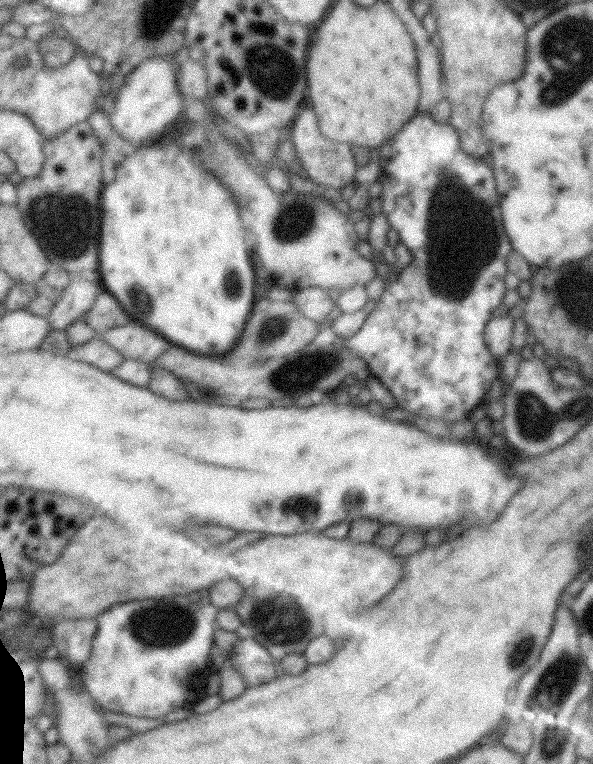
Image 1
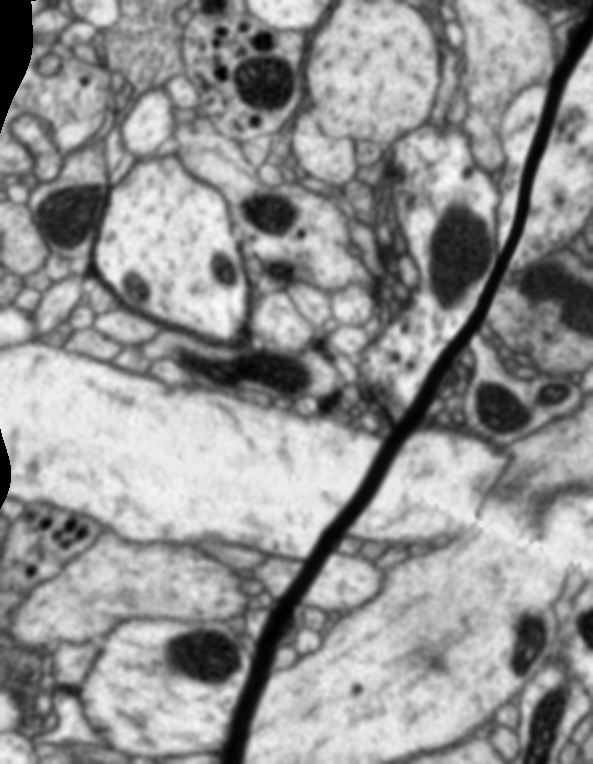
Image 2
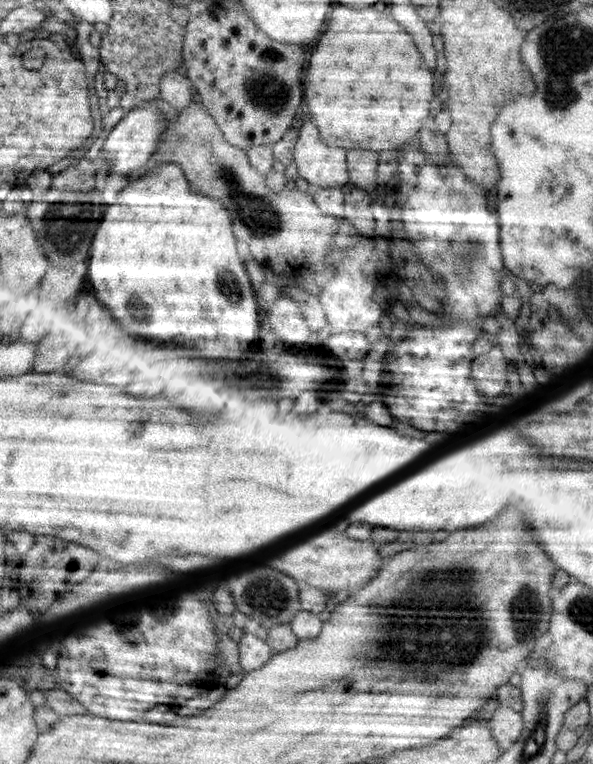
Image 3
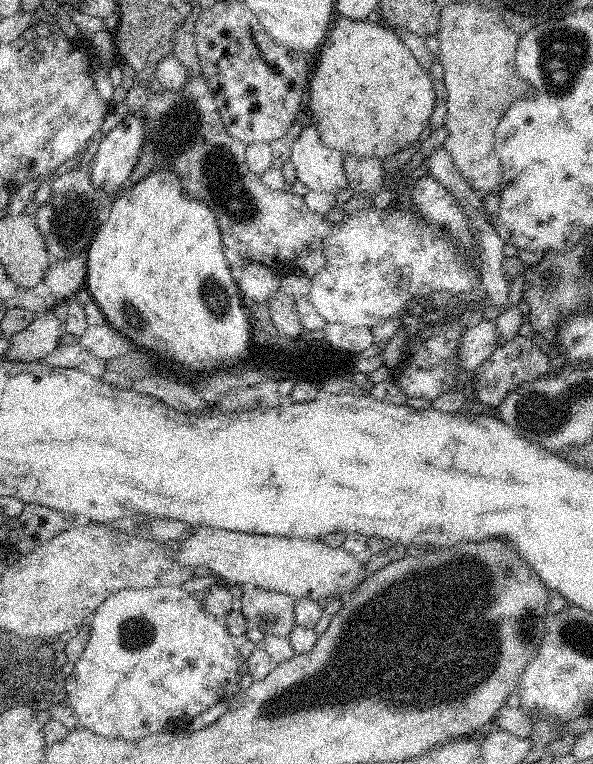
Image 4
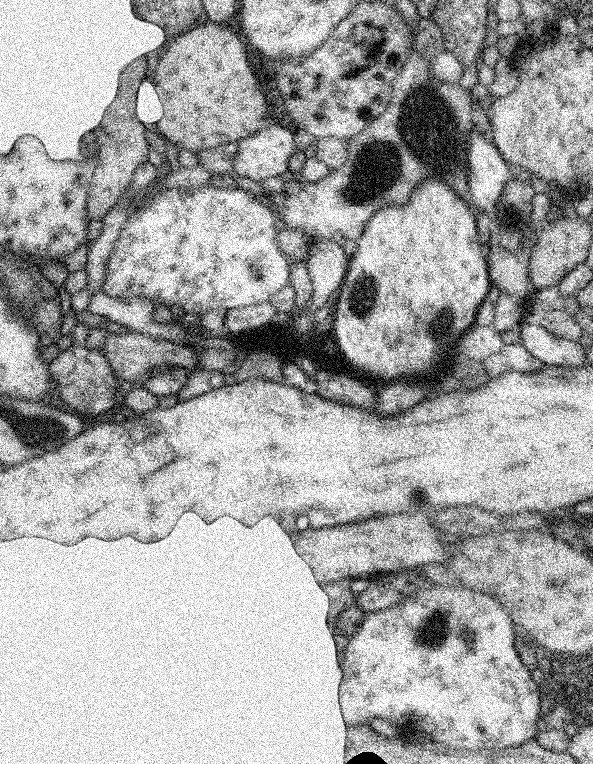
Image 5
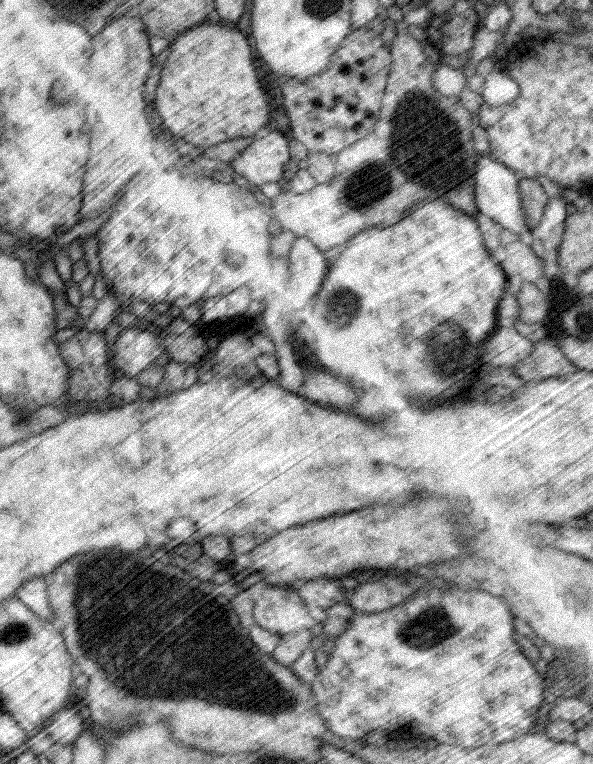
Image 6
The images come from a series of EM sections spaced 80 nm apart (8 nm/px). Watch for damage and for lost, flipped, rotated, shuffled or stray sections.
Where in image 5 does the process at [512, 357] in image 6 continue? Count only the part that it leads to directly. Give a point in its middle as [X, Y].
[480, 341]

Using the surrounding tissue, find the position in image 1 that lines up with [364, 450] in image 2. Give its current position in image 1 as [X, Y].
[360, 418]

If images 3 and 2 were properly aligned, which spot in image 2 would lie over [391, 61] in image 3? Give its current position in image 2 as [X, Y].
[405, 52]

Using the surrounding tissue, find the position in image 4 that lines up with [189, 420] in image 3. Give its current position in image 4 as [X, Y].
[165, 405]

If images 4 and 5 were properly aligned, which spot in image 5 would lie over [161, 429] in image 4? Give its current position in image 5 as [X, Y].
[432, 422]

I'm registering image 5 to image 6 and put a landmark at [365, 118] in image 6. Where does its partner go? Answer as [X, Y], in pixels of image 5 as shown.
[376, 98]

